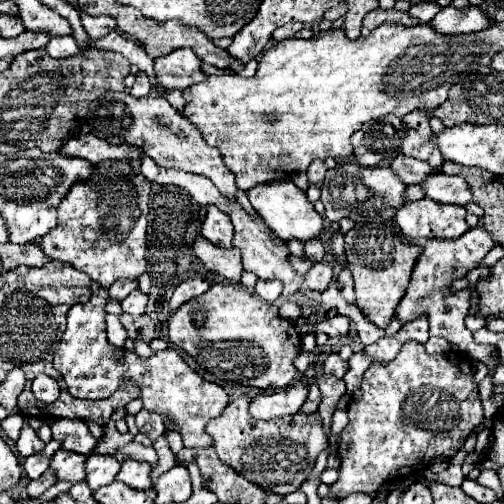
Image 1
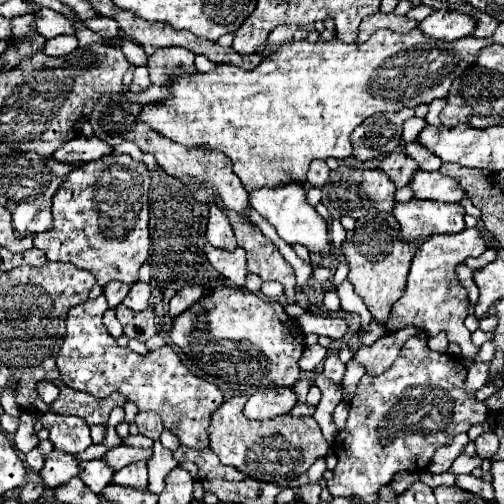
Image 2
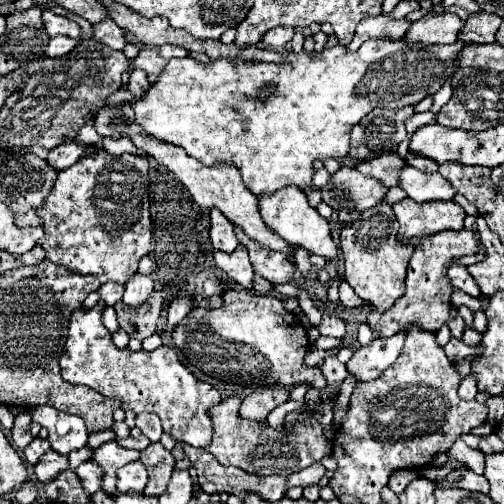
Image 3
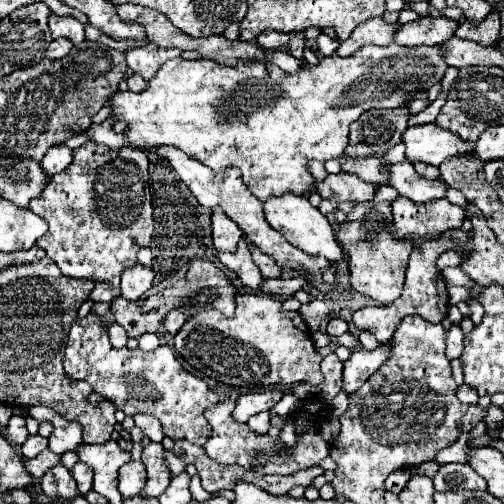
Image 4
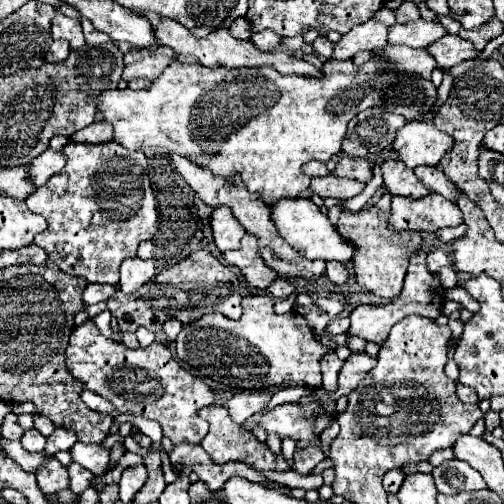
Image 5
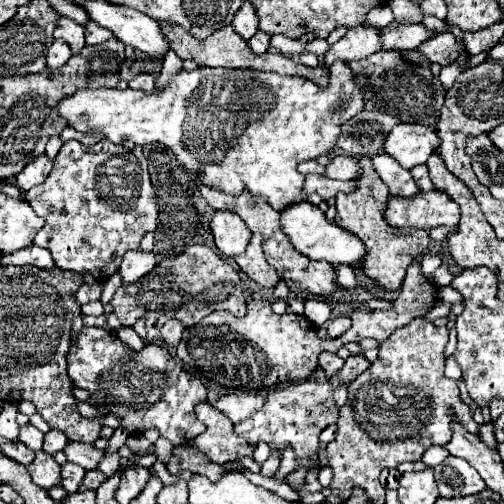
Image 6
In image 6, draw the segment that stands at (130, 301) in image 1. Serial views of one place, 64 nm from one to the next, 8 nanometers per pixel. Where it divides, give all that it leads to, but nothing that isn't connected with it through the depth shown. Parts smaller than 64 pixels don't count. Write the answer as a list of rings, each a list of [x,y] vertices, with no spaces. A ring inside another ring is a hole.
[[[142,248],[130,250],[120,264],[120,276],[124,280],[124,284],[136,282],[140,276],[148,274],[152,268],[156,266],[156,256],[154,252],[146,252]]]

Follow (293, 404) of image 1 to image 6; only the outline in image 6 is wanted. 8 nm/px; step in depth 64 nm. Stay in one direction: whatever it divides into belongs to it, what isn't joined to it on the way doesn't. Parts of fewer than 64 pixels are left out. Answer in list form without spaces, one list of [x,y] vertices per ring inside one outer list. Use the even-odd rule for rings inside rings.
[[[228,394],[216,402],[212,402],[212,406],[220,412],[224,412],[234,424],[246,420],[252,412],[260,410],[264,404],[264,396],[260,394]]]

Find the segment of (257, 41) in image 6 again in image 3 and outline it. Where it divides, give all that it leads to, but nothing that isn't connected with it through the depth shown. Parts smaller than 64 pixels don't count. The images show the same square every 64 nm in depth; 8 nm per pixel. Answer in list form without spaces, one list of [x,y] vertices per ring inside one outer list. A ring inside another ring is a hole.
[[[274,28],[274,30],[268,30],[262,38],[262,46],[264,48],[270,48],[270,50],[284,50],[286,44],[292,40],[294,36],[294,30],[292,28]]]

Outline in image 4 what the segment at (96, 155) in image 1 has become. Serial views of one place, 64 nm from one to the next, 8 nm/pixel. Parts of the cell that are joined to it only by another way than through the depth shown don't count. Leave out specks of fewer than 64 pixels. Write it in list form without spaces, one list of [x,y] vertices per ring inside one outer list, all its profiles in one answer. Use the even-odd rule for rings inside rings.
[[[52,146],[52,148],[46,152],[46,156],[42,158],[40,166],[42,166],[44,174],[46,174],[48,178],[52,178],[54,174],[62,172],[70,162],[72,162],[72,150],[70,150],[70,148],[66,148],[66,146]]]

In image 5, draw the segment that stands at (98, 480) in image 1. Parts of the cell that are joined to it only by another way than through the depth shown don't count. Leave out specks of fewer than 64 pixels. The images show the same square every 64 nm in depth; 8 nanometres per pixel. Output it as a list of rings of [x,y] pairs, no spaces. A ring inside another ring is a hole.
[[[72,462],[66,470],[70,474],[70,490],[74,494],[82,494],[88,488],[88,482],[90,482],[92,474],[86,468],[80,468],[80,464],[76,464],[76,462]]]

